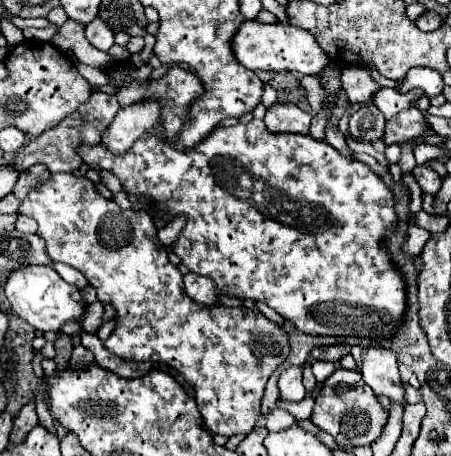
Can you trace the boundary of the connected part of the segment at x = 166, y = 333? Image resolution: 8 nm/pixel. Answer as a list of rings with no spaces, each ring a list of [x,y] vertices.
[[[53,173],[51,179],[43,185],[43,187],[37,187],[35,191],[31,191],[23,203],[21,203],[21,209],[19,209],[21,215],[31,215],[37,223],[39,223],[39,235],[45,239],[47,243],[47,253],[53,261],[61,261],[65,265],[71,265],[75,269],[79,269],[87,279],[89,283],[97,289],[97,297],[99,301],[103,303],[111,303],[115,305],[117,309],[117,315],[115,315],[115,321],[117,321],[117,327],[115,331],[111,333],[111,337],[105,341],[105,347],[125,359],[125,361],[149,361],[149,363],[163,363],[167,367],[171,367],[173,371],[177,371],[179,375],[185,377],[185,381],[195,389],[195,401],[197,401],[197,407],[201,411],[201,417],[203,417],[203,423],[205,427],[211,431],[211,433],[217,433],[217,435],[225,435],[225,437],[233,437],[233,435],[247,435],[251,433],[251,429],[255,427],[259,415],[261,415],[261,397],[263,397],[263,391],[265,391],[265,383],[269,381],[271,373],[285,361],[285,357],[289,355],[289,343],[287,343],[287,333],[283,329],[279,329],[275,323],[271,323],[263,313],[259,311],[251,311],[251,309],[245,309],[245,307],[225,307],[225,305],[219,305],[219,307],[199,307],[197,303],[193,303],[189,297],[184,293],[183,275],[181,271],[169,263],[169,257],[167,257],[167,251],[165,247],[159,243],[157,239],[157,229],[153,225],[153,219],[147,211],[123,211],[113,199],[105,199],[103,195],[97,193],[93,181],[89,181],[87,177],[75,177],[73,173]]]

